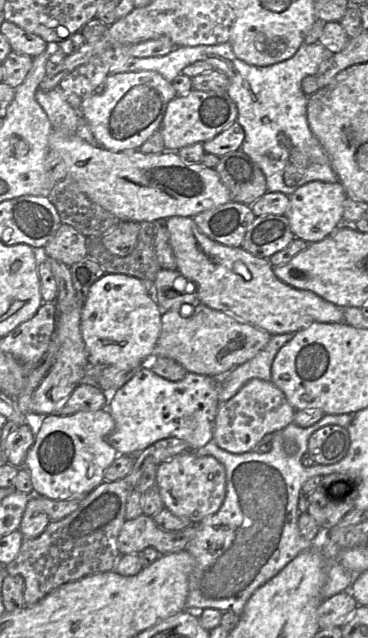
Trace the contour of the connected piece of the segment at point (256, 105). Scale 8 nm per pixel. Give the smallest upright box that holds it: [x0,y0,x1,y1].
[116,42,339,196]

